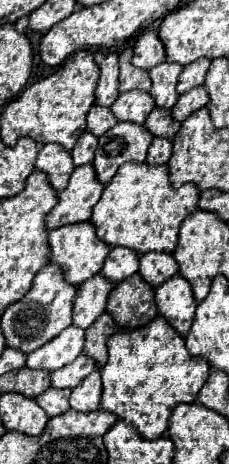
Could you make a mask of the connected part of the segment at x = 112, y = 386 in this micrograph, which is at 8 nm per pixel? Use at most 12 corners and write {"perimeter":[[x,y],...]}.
{"perimeter":[[158,316],[108,338],[102,410],[144,440],[210,366]]}

